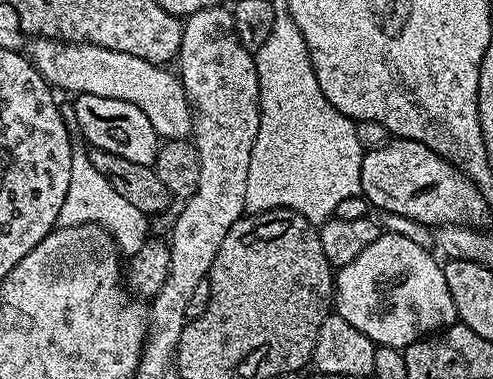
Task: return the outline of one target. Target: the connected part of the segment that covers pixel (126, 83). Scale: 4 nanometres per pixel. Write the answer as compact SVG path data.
M33 38L26 47L27 58L53 89L61 87L73 96L93 95L130 101L146 113L161 140L188 139L194 131L194 108L179 74L168 72L167 66L151 63L114 49L102 49L93 43L64 43L61 39Z

